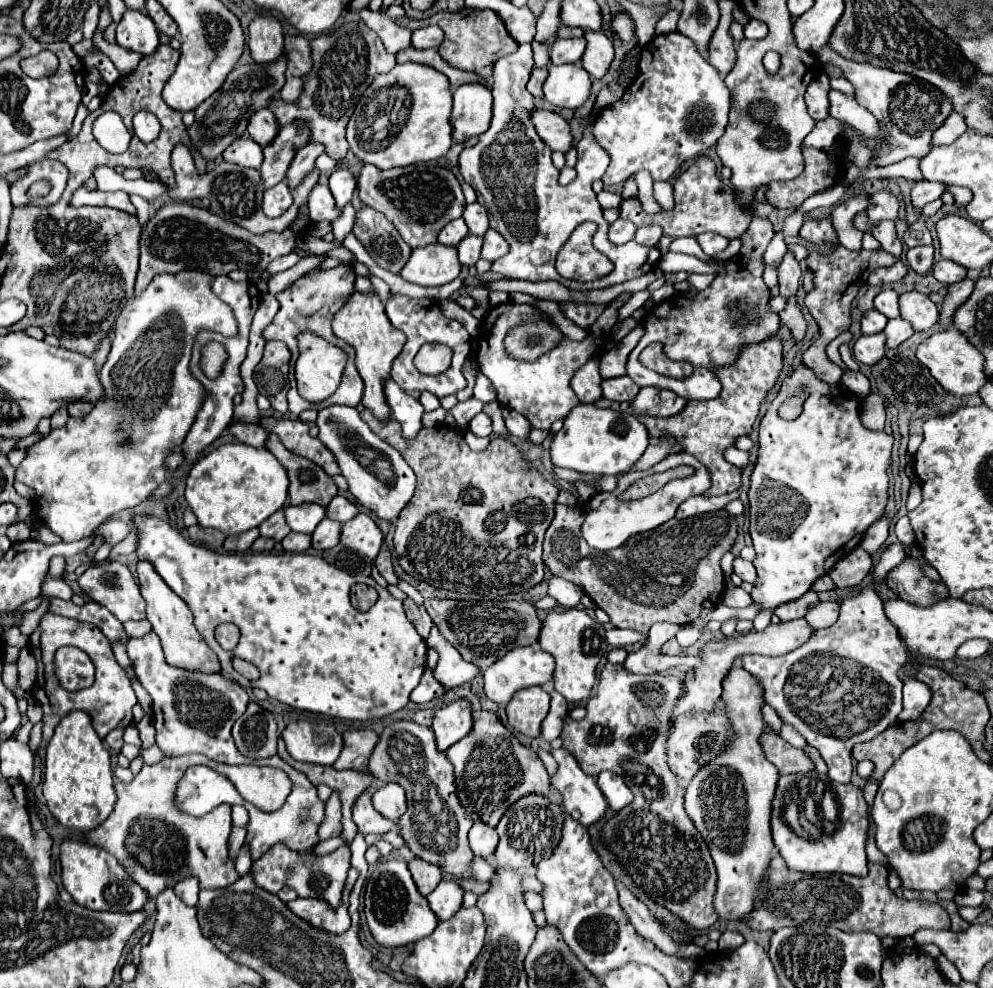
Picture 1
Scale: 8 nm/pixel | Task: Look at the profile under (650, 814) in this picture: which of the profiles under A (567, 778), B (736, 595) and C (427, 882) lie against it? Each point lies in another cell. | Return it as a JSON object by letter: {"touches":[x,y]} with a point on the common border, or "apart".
{"A":{"touches":[577,762]},"B":"apart","C":"apart"}

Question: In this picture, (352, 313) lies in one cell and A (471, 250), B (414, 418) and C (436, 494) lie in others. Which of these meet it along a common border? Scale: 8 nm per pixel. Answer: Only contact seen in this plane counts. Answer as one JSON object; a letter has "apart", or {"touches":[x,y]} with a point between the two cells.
{"A":"apart","B":{"touches":[386,398]},"C":{"touches":[375,417]}}

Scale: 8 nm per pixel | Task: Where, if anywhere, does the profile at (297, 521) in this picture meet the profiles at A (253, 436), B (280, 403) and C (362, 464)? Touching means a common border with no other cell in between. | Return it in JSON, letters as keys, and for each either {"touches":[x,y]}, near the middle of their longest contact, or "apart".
{"A":"apart","B":"apart","C":"apart"}

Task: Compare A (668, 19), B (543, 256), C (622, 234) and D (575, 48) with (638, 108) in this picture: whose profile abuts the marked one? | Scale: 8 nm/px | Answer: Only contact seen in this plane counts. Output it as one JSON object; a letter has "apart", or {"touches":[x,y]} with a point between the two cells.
{"A":{"touches":[665,33]},"B":{"touches":[595,123]},"C":"apart","D":"apart"}

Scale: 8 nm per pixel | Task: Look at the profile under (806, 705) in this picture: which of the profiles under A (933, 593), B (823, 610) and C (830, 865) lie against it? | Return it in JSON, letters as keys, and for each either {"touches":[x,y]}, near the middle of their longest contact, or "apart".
{"A":{"touches":[895,567]},"B":{"touches":[834,622]},"C":{"touches":[842,783]}}

